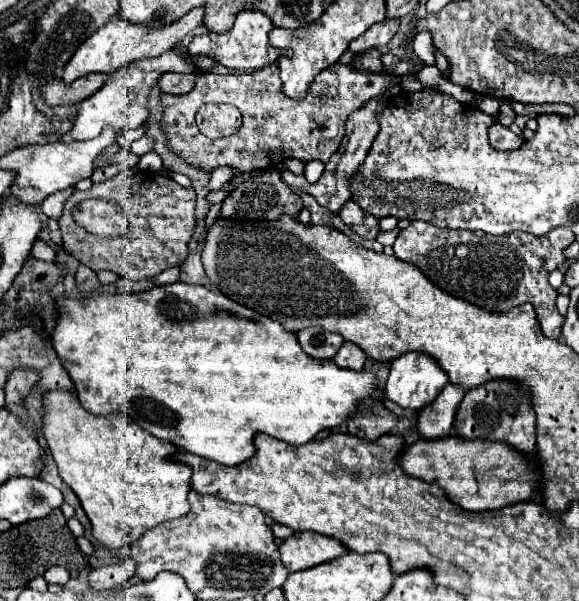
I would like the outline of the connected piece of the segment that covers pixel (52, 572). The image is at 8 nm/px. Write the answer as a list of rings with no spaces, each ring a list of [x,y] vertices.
[[[61,566],[51,567],[43,577],[48,584],[55,585],[65,585],[70,579],[69,572]]]

